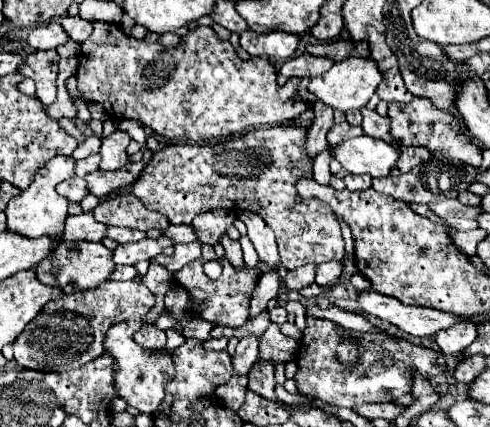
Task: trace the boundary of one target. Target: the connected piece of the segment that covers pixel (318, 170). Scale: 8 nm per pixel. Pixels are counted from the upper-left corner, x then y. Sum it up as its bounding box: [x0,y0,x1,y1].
[312,147,332,184]

